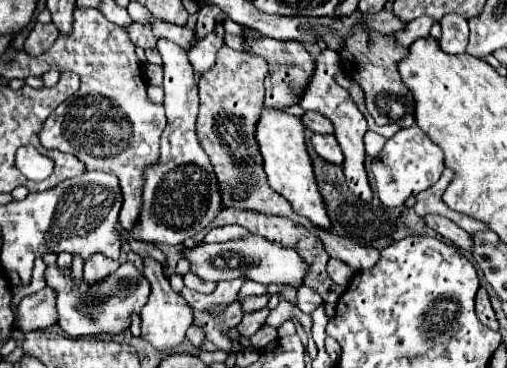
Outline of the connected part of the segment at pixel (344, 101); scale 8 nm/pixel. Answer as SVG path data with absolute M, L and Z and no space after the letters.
M323 49L317 57L317 65L315 65L315 73L311 75L311 81L307 83L307 89L303 91L303 97L299 99L299 107L301 109L311 109L311 111L319 111L321 115L325 115L333 127L335 127L335 137L345 153L345 163L343 163L343 169L345 169L345 179L347 179L347 185L351 189L351 193L355 197L359 197L361 201L371 201L373 199L373 193L371 193L371 187L369 187L369 179L367 179L367 171L365 171L365 143L363 143L363 135L367 133L367 119L365 115L357 109L357 105L351 101L349 93L337 85L335 81L335 75L343 71L341 69L341 61L339 61L339 55L331 49Z

